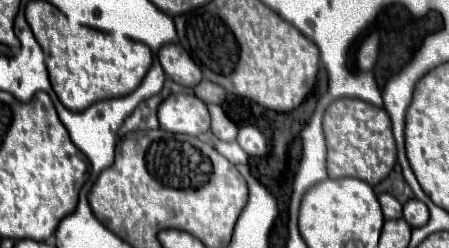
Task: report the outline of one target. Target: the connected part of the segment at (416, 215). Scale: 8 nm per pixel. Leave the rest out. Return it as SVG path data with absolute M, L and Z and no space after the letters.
M409 199L403 205L403 219L411 225L411 227L421 227L427 223L429 219L429 211L425 207L425 203L417 201L417 199Z

